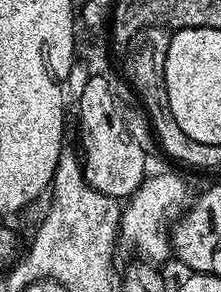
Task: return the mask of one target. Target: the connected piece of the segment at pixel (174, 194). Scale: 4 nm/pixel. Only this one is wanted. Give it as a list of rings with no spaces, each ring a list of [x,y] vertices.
[[[152,175],[123,204],[120,213],[119,242],[132,251],[137,251],[139,258],[160,265],[167,255],[173,254],[170,238],[170,224],[179,219],[190,206],[188,183],[180,175]]]

